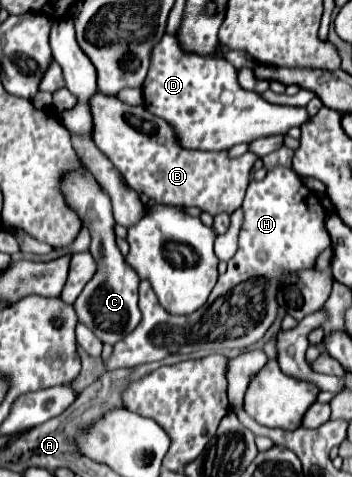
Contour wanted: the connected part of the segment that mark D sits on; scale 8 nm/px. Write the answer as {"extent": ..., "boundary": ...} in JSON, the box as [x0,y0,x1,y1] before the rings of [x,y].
{"extent":[143,35,311,151],"boundary":[[[165,35],[153,49],[151,67],[143,83],[144,106],[149,113],[169,121],[187,149],[221,151],[259,137],[285,135],[291,127],[301,127],[311,119],[305,107],[275,105],[255,91],[247,91],[237,81],[237,69],[225,59],[185,57],[177,49],[177,37]]]}

